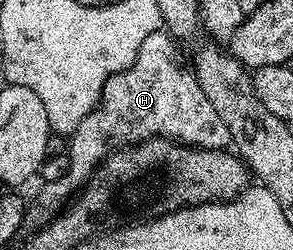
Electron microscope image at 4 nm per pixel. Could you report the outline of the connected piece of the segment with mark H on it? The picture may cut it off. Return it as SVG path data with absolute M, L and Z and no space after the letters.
M159 29L152 30L149 38L145 39L139 48L137 59L125 72L115 73L107 78L99 105L70 134L68 144L69 171L57 181L42 184L43 190L36 195L35 202L32 200L27 206L27 214L23 220L24 230L38 231L42 229L87 185L104 158L118 149L126 149L153 137L174 140L181 145L203 150L224 150L230 146L231 136L228 127L225 126L212 103L205 96L205 92L198 85L196 74L189 69L187 71L179 67L174 62L172 36L164 30L161 31Z

